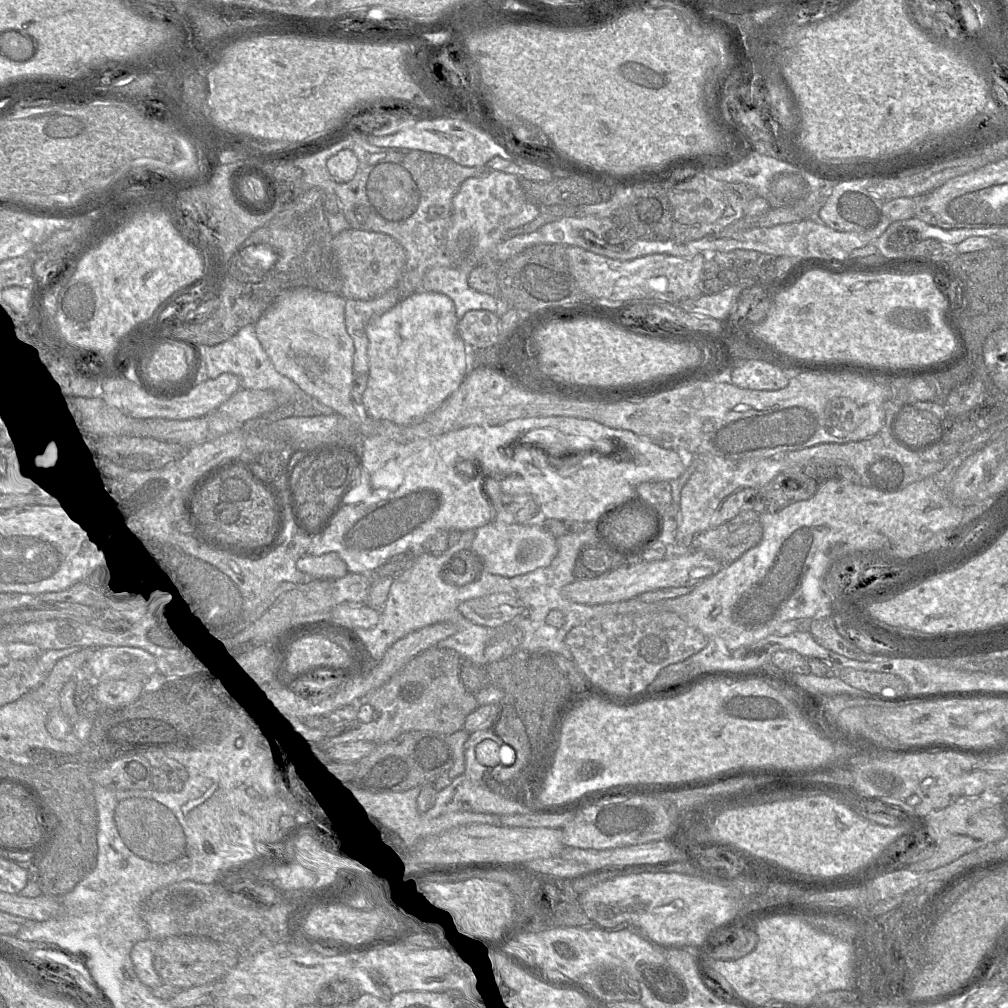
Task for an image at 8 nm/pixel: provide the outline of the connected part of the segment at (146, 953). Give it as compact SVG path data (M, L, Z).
M145 940L136 942L130 950L130 959L137 977L149 988L161 985L161 979L154 969L156 941Z

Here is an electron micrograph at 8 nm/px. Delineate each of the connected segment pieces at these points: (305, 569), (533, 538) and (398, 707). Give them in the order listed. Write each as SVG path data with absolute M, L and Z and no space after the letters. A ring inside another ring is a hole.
M335 552L305 554L297 561L297 567L309 579L337 579L349 573L346 563Z
M493 521L477 528L471 549L481 557L485 572L505 577L514 577L547 567L558 551L557 538L543 525L503 521Z
M436 645L423 651L388 682L361 697L361 705L364 701L369 705L361 707L356 718L344 725L339 734L344 734L345 742L389 742L410 730L432 730L448 734L460 730L467 716L478 707L475 693L468 691L461 681L461 666L462 657L453 649Z

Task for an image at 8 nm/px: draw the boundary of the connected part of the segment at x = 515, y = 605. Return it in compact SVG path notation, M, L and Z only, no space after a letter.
M507 593L473 598L461 603L458 611L469 621L488 627L501 627L523 612L520 599Z

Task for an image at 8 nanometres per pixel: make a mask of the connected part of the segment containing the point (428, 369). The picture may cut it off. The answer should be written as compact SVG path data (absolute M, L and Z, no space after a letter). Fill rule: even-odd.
M419 291L402 299L385 313L370 319L368 337L367 384L361 404L367 415L397 425L418 423L438 409L472 374L475 359L458 334L458 318L453 301L446 295Z

